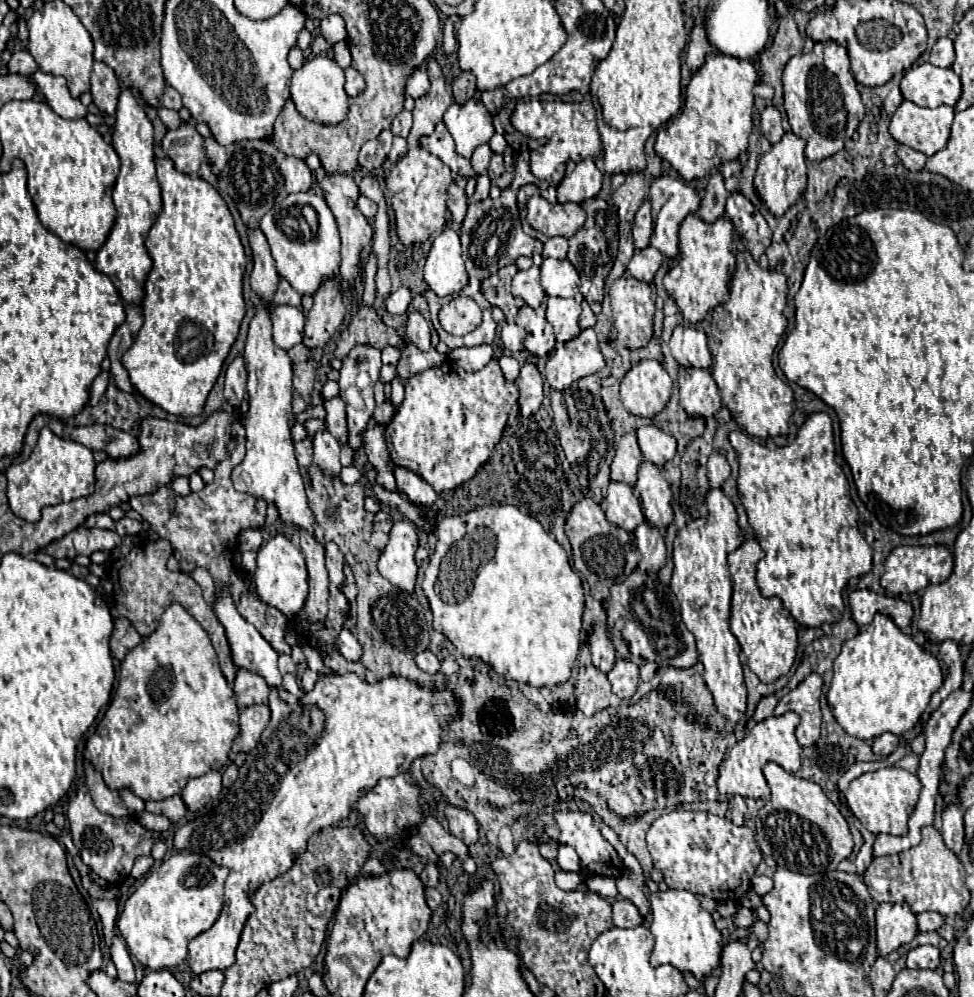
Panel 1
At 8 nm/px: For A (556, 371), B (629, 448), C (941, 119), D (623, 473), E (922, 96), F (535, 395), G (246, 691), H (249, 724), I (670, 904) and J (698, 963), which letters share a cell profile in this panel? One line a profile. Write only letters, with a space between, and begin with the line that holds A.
A
B D
C
E
F
G
H
I J

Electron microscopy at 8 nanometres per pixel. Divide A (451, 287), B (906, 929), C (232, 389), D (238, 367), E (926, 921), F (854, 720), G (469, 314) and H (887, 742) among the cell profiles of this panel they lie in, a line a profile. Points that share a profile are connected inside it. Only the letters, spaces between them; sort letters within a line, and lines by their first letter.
A
B
C D
E
F
G
H

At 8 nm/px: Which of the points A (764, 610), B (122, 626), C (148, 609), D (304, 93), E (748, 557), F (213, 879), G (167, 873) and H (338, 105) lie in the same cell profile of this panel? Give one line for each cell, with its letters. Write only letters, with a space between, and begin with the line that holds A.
A E
B
C
D H
F G

